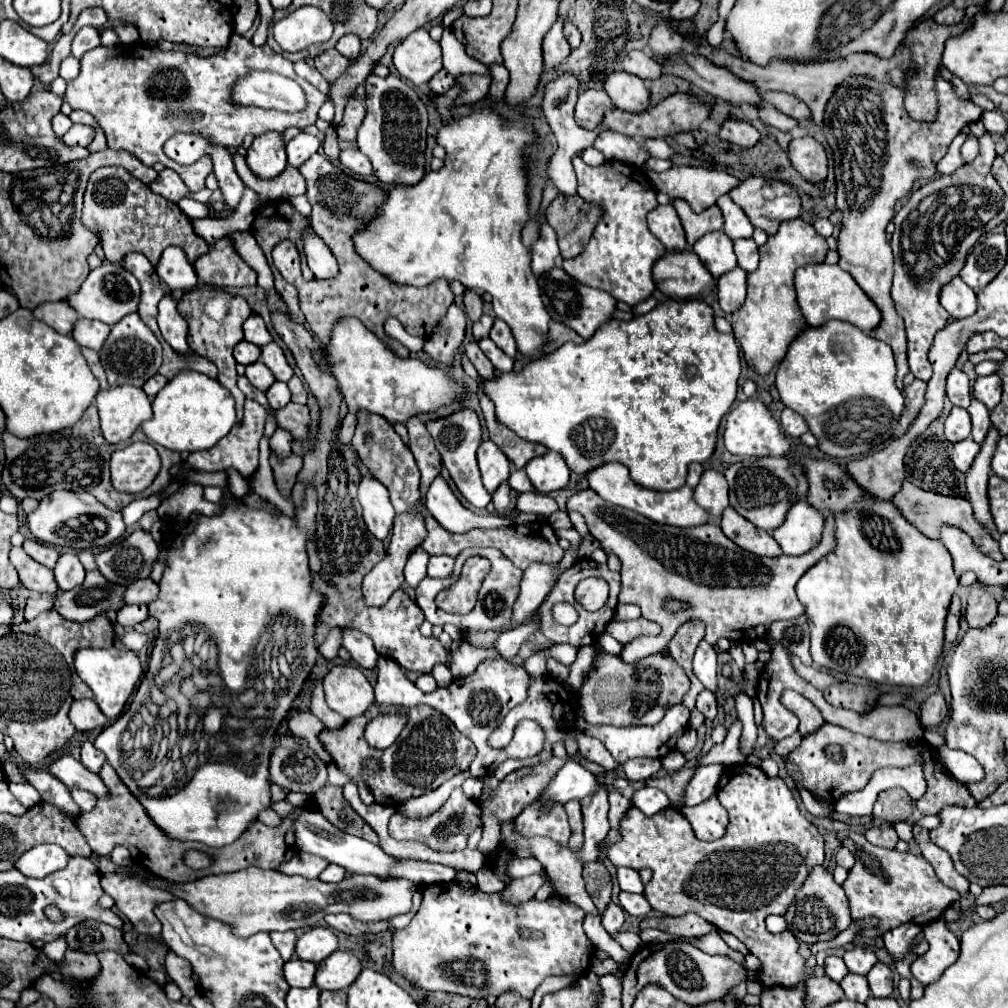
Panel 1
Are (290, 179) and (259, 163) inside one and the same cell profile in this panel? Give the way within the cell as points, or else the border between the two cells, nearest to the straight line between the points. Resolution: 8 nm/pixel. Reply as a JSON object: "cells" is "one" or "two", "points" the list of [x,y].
{"cells":"two","points":[[245,157],[249,170],[252,170],[258,177],[265,180],[281,175],[284,169],[286,169],[287,164]]}

